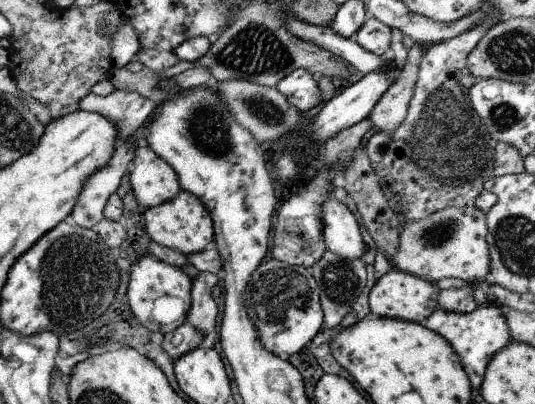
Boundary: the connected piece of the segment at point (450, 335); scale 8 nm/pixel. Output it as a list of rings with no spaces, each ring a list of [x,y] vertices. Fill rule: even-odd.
[[[492,302],[487,305],[478,305],[474,311],[468,313],[449,313],[438,307],[432,315],[428,316],[428,319],[425,319],[424,324],[428,329],[443,335],[450,342],[454,351],[459,355],[473,388],[481,386],[487,363],[512,339],[505,314],[498,305]]]

